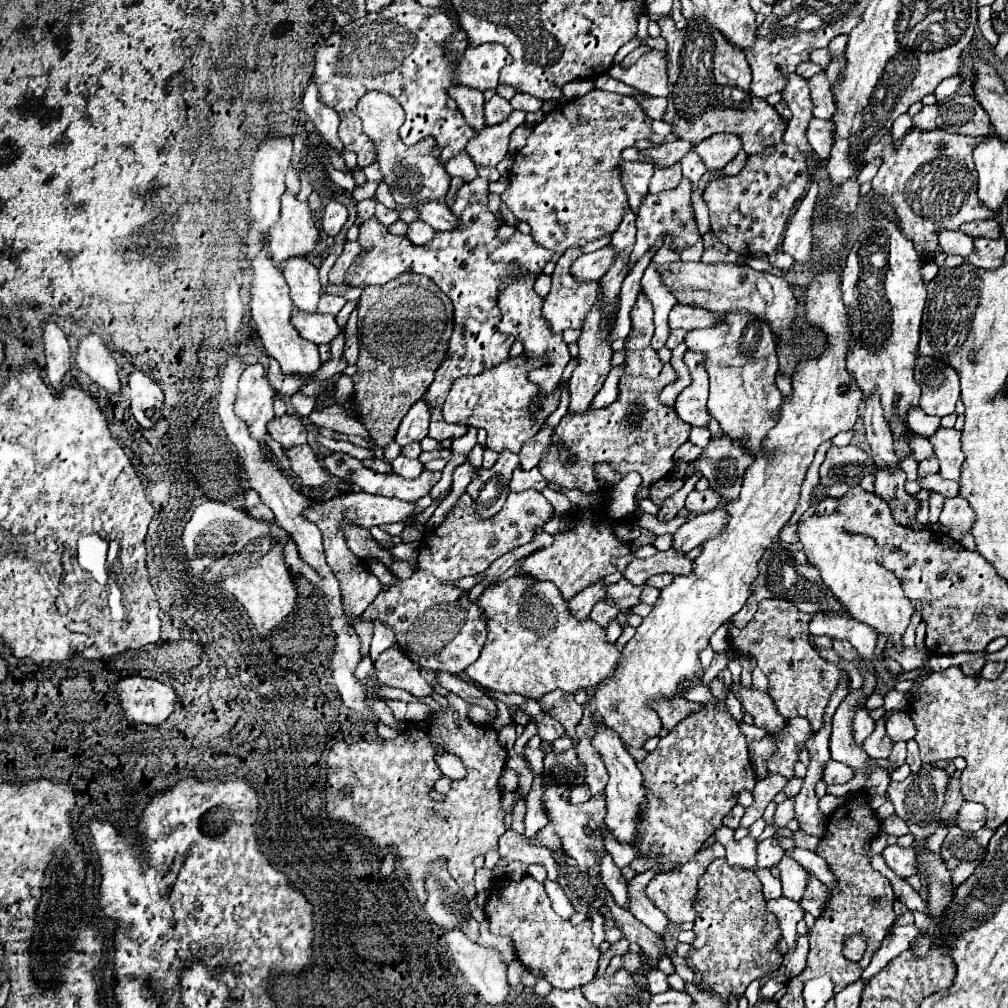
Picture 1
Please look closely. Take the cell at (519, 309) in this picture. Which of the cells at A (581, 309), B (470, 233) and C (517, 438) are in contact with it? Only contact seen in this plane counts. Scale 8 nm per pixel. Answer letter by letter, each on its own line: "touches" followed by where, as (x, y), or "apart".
A: touches (546, 318)
B: touches (501, 313)
C: touches (538, 368)

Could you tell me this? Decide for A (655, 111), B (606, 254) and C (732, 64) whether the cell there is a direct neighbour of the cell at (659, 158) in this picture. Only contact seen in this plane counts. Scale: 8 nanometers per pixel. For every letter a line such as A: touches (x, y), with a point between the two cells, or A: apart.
A: apart
B: apart
C: touches (686, 140)

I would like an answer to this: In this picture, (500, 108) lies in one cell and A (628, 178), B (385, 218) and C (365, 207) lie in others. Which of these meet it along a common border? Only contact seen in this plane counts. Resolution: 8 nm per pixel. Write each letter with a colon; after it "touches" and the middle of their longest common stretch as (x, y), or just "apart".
A: apart
B: apart
C: apart

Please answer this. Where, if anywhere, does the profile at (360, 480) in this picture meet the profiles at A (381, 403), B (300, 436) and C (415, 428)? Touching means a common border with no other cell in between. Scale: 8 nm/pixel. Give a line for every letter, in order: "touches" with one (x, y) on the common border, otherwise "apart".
A: apart
B: apart
C: apart

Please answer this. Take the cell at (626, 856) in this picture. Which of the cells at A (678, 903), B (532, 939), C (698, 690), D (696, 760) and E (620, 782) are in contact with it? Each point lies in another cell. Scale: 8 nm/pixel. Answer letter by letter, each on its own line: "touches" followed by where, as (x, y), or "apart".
A: apart
B: apart
C: apart
D: touches (637, 849)
E: touches (616, 838)

